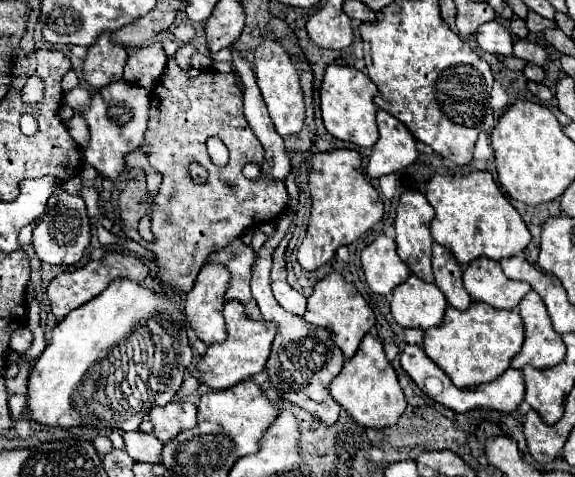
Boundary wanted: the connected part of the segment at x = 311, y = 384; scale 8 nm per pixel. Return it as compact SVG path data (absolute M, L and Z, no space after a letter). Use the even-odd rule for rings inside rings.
M292 212L282 214L278 218L276 236L268 238L264 242L264 246L258 252L254 252L256 262L252 266L252 284L250 284L252 296L254 296L254 300L262 312L262 318L278 324L278 332L276 332L276 338L272 342L270 362L266 362L266 370L270 374L270 384L274 388L278 388L278 394L282 400L308 410L310 414L318 416L324 424L334 424L340 416L340 404L330 396L328 386L340 374L342 364L344 364L344 354L340 352L340 348L336 348L336 344L332 344L330 332L326 328L316 328L314 324L308 324L300 316L286 312L284 308L280 308L280 304L276 304L276 298L270 292L272 252L280 244L280 240L284 238L292 216L294 216Z

